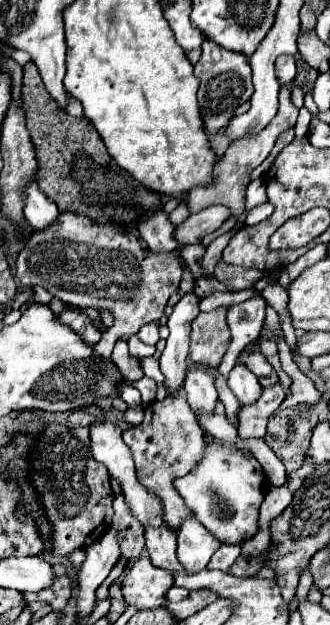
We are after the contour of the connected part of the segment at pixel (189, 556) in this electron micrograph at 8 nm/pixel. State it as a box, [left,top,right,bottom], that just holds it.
[177,517,221,571]

